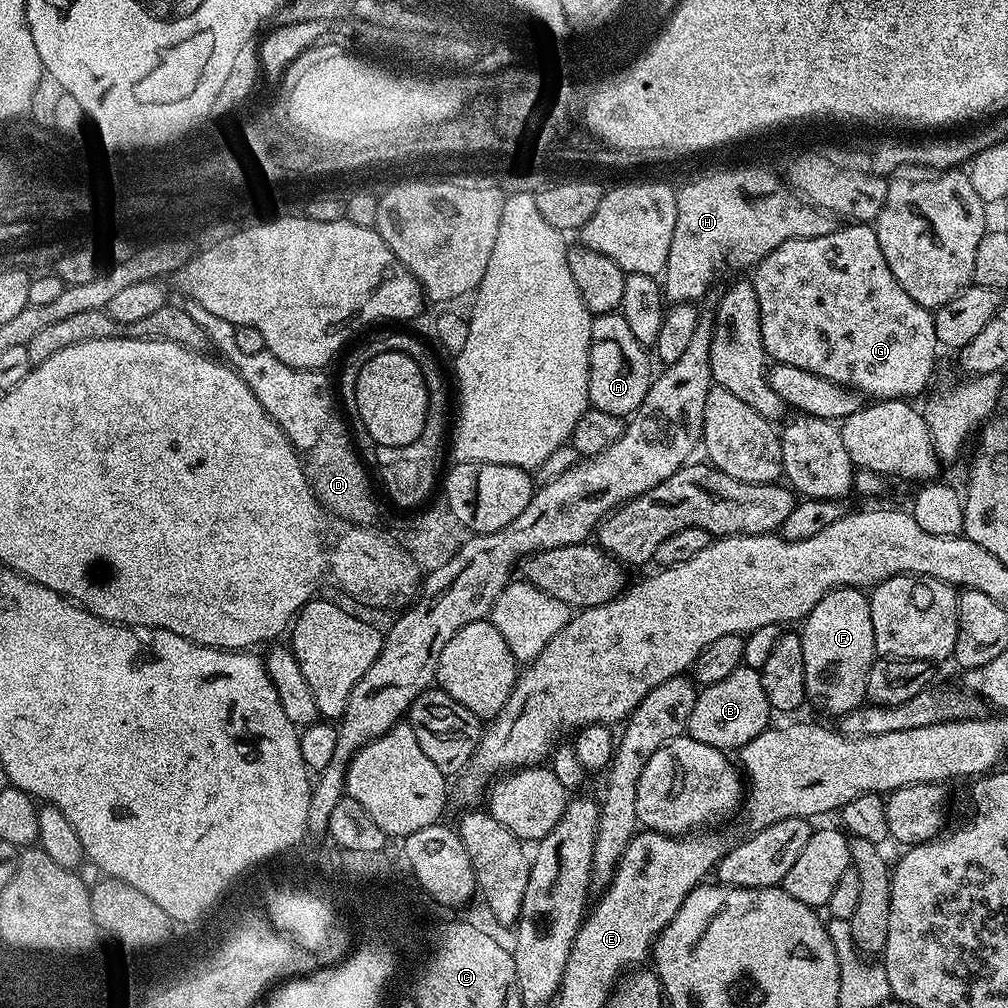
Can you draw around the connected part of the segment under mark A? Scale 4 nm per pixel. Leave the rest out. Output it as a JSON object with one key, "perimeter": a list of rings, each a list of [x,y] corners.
{"perimeter":[[[619,311],[593,315],[588,351],[588,403],[611,416],[631,417],[644,404],[654,379],[645,345],[634,338],[630,325]]]}

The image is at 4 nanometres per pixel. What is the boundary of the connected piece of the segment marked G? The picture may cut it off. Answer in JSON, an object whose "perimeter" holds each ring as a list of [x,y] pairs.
{"perimeter":[[[852,222],[818,238],[782,242],[755,265],[755,272],[751,282],[758,294],[762,342],[775,363],[810,370],[810,374],[844,384],[873,401],[916,398],[912,396],[931,382],[938,351],[933,313],[902,290],[882,254],[882,246],[878,246],[871,223]]]}

